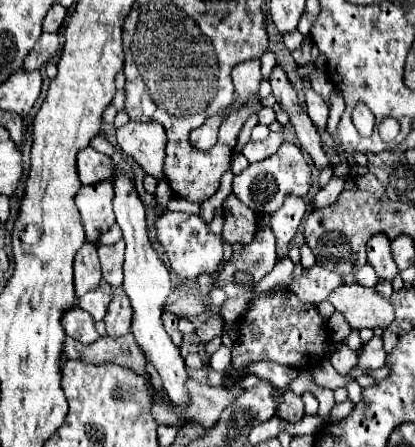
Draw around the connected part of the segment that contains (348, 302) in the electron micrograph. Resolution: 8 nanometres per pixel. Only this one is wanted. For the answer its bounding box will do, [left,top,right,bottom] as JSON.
[329,285,395,329]

